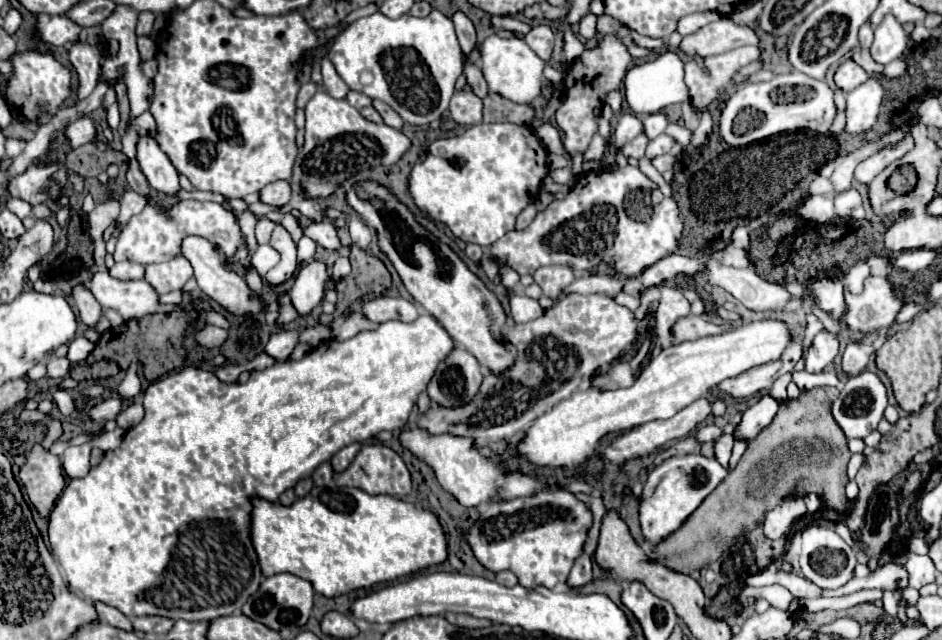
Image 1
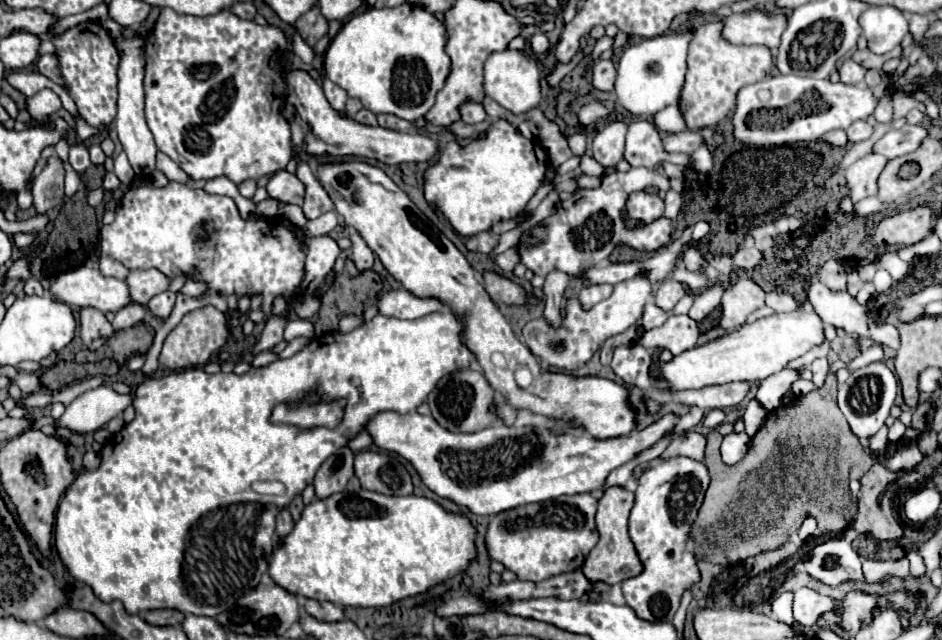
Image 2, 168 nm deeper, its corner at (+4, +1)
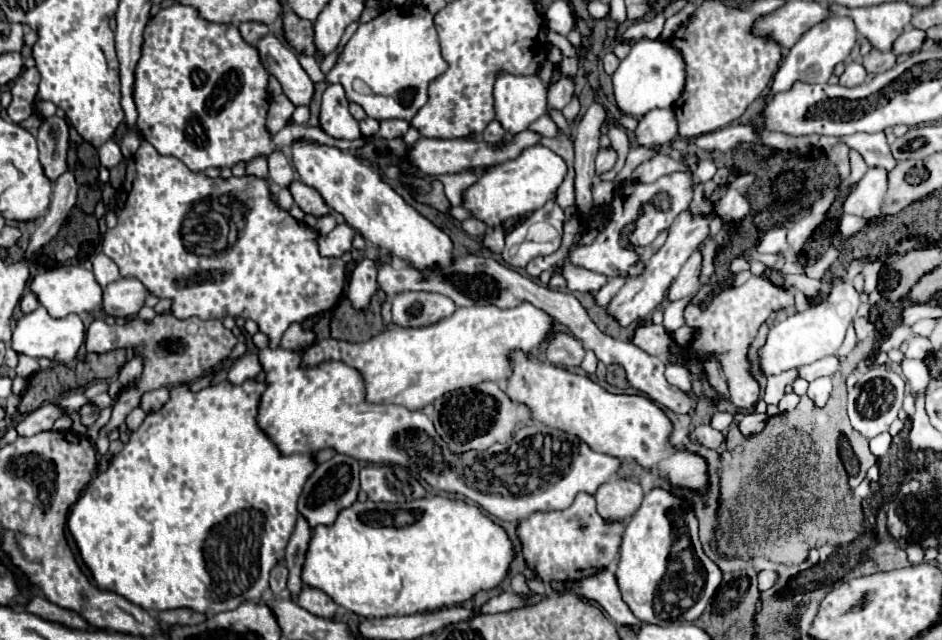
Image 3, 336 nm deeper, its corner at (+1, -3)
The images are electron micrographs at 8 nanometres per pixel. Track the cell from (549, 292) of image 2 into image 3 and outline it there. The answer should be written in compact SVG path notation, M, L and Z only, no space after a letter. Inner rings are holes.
M553 331L547 339L547 361L553 365L581 365L583 343L565 331Z

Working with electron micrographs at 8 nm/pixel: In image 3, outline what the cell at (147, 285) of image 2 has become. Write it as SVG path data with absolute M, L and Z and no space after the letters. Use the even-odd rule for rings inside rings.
M119 279L105 287L103 311L113 317L135 317L147 297L149 291L139 279Z

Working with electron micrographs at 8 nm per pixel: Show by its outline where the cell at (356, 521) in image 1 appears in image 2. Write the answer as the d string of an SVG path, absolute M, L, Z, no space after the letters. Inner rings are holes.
M360 491L360 497L356 493L336 493L330 495L328 499L316 499L312 501L304 511L300 521L294 525L292 533L284 539L284 543L280 547L274 549L274 553L268 559L268 573L270 577L284 589L288 589L294 595L304 595L310 599L318 599L318 601L330 601L334 605L340 607L388 607L404 597L414 597L414 595L424 595L428 593L430 587L452 579L458 573L464 573L472 561L478 559L478 549L476 549L476 527L470 523L470 519L464 513L452 513L446 511L442 505L438 505L432 499L426 497L416 497L416 495L408 495L408 497L388 497L388 495L380 495L380 493L372 493L372 491Z

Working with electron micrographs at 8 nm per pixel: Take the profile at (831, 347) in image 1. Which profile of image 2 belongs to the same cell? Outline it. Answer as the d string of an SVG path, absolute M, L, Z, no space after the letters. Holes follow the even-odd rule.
M816 359L812 365L810 365L810 371L812 371L812 383L816 385L816 387L820 387L820 385L824 385L824 379L826 379L826 375L828 375L828 371L830 371L830 367L828 367L828 361L826 359Z

